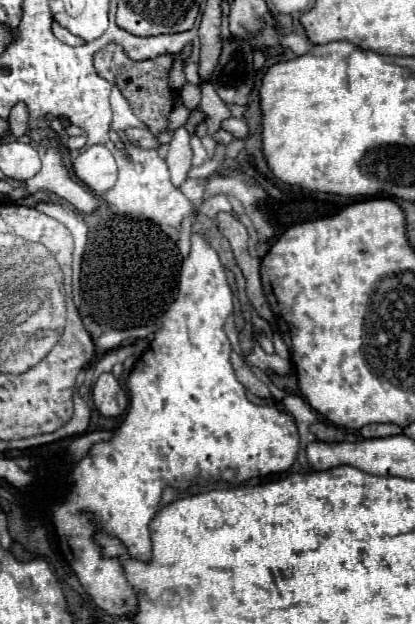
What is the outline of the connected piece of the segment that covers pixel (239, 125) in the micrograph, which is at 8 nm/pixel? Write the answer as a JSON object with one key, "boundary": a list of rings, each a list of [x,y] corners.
{"boundary":[[[230,117],[230,119],[226,119],[226,121],[222,123],[222,129],[230,131],[234,137],[248,137],[248,135],[250,135],[248,123],[246,123],[244,119],[234,119],[234,117]]]}

